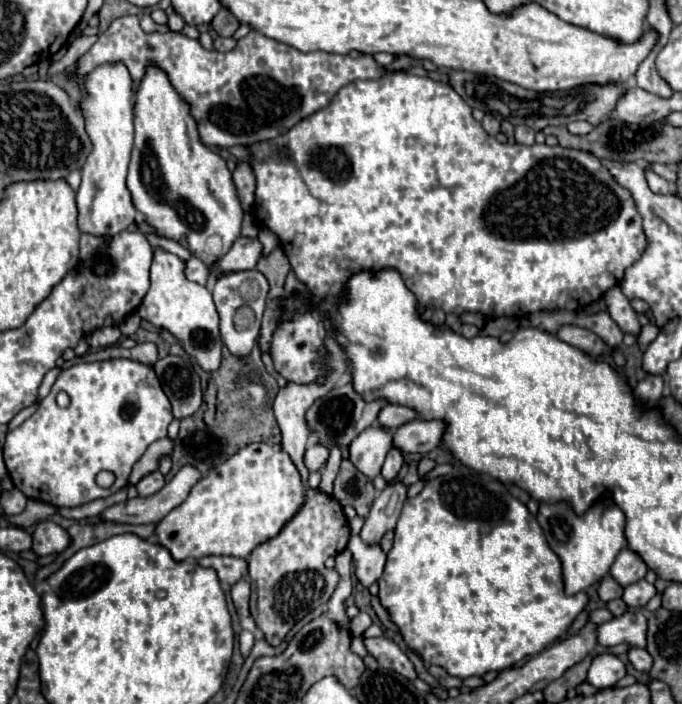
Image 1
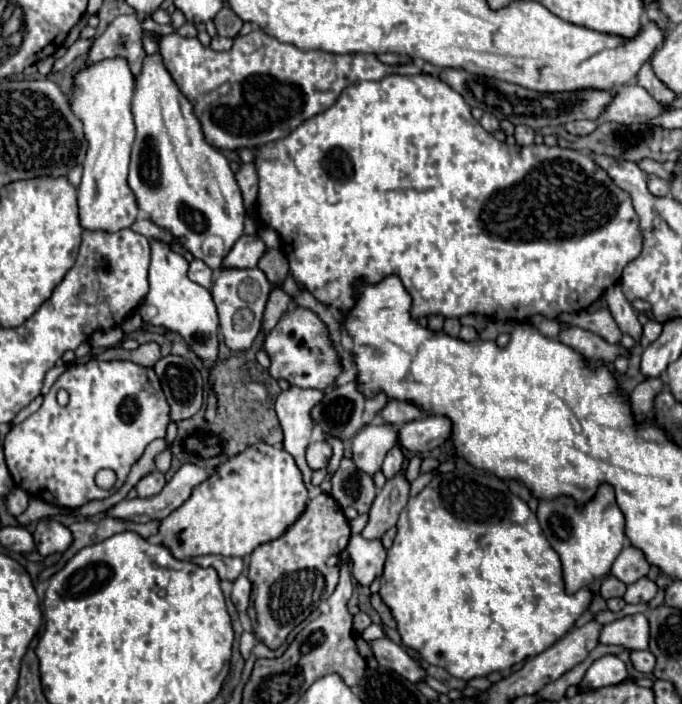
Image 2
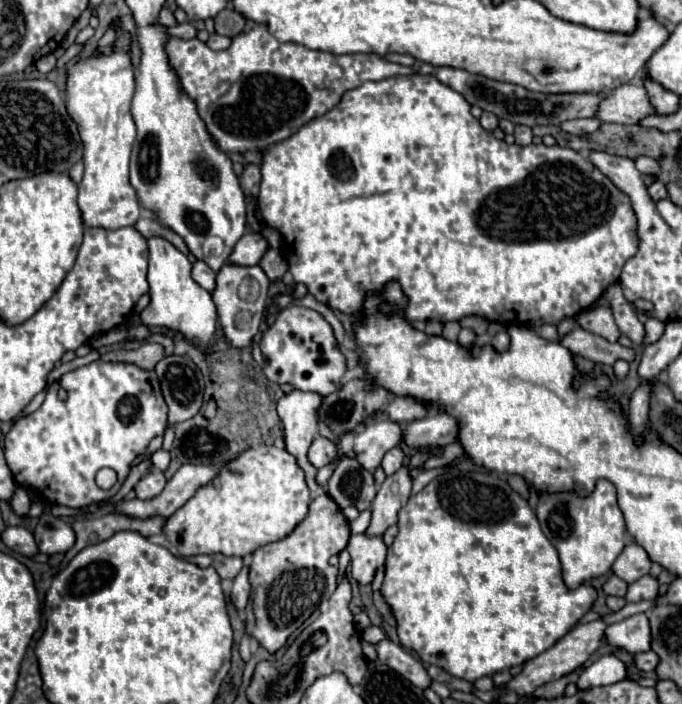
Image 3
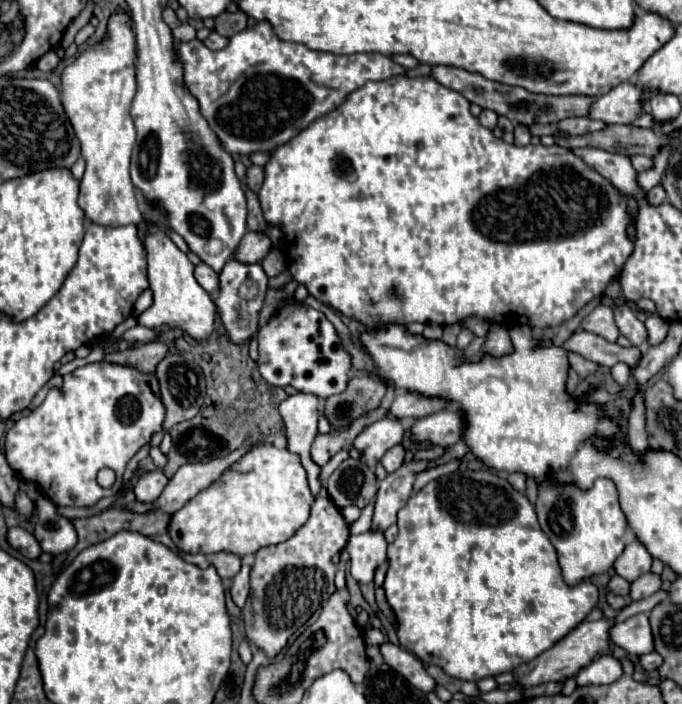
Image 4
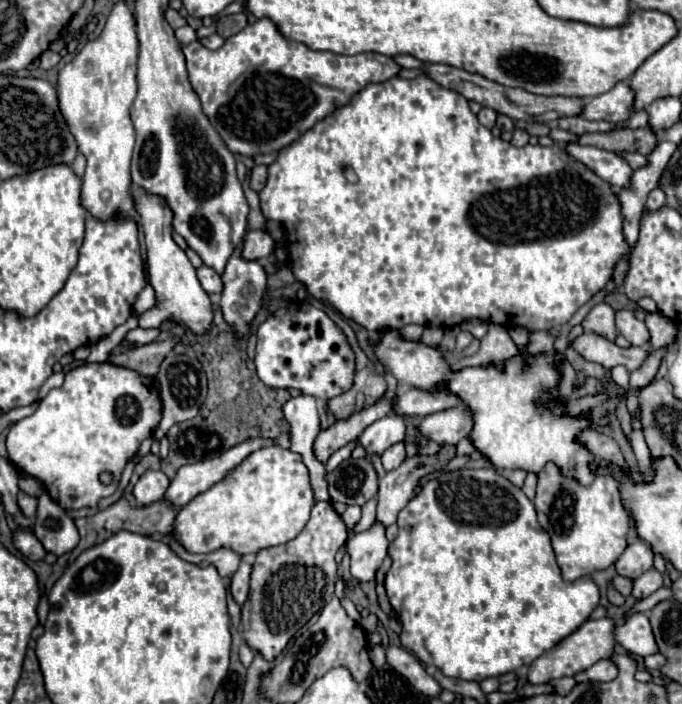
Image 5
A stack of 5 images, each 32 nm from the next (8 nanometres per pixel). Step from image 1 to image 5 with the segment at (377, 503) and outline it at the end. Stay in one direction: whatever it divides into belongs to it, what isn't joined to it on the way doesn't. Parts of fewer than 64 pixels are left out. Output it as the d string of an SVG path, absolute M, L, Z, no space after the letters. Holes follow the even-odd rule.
M440 444L440 452L434 456L410 456L396 470L386 472L380 480L376 520L384 526L396 522L398 512L408 504L418 482L434 472L442 472L446 464L456 456L454 444Z

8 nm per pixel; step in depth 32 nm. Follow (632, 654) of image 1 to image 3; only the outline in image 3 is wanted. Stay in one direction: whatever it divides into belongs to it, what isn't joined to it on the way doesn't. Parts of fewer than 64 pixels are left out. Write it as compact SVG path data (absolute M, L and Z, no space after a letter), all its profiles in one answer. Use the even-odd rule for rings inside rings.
M642 652L642 654L636 654L636 668L642 670L642 672L652 672L656 666L658 666L660 658L656 652Z

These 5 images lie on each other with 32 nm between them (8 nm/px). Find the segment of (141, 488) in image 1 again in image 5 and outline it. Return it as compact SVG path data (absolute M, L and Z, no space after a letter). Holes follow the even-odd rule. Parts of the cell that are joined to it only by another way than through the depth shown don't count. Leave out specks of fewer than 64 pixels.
M146 470L140 476L140 480L134 484L134 490L132 490L136 504L146 506L146 504L160 500L166 494L168 484L170 484L170 480L166 478L166 474L162 470Z

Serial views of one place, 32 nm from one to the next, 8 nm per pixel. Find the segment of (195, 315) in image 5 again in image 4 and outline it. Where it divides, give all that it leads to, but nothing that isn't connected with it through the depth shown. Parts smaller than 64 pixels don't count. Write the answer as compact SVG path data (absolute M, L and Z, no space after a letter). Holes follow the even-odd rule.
M138 196L138 200L142 200L142 216L144 216L144 224L146 224L146 240L144 240L144 246L146 246L146 252L148 252L148 282L150 282L150 288L154 292L154 304L142 312L138 316L138 324L140 326L146 326L146 328L158 328L160 324L168 324L168 326L178 326L182 328L184 332L188 332L192 338L196 340L206 340L212 330L214 330L214 318L216 318L216 306L214 302L210 300L210 294L196 282L194 278L194 264L186 258L186 254L168 238L168 218L166 218L166 212L156 204L156 202L146 202L144 198Z

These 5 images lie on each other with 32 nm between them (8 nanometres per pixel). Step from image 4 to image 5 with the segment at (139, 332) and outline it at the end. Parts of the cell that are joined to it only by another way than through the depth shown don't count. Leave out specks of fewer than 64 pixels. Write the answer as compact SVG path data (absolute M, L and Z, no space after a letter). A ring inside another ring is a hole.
M137 327L136 329L128 332L126 339L134 344L137 343L137 345L144 345L155 341L160 332L161 331L157 328L143 330L142 328Z

